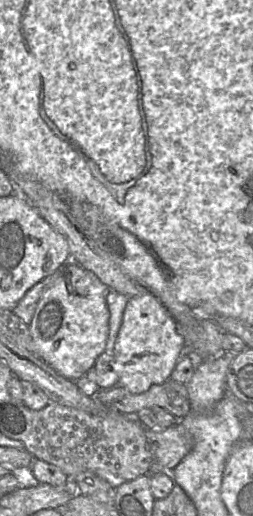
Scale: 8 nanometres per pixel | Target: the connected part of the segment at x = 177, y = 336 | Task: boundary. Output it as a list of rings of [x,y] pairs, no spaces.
[[[151,292],[129,298],[117,335],[113,356],[119,376],[117,386],[134,394],[146,392],[153,385],[170,380],[178,361],[186,353],[183,336],[167,308]]]

